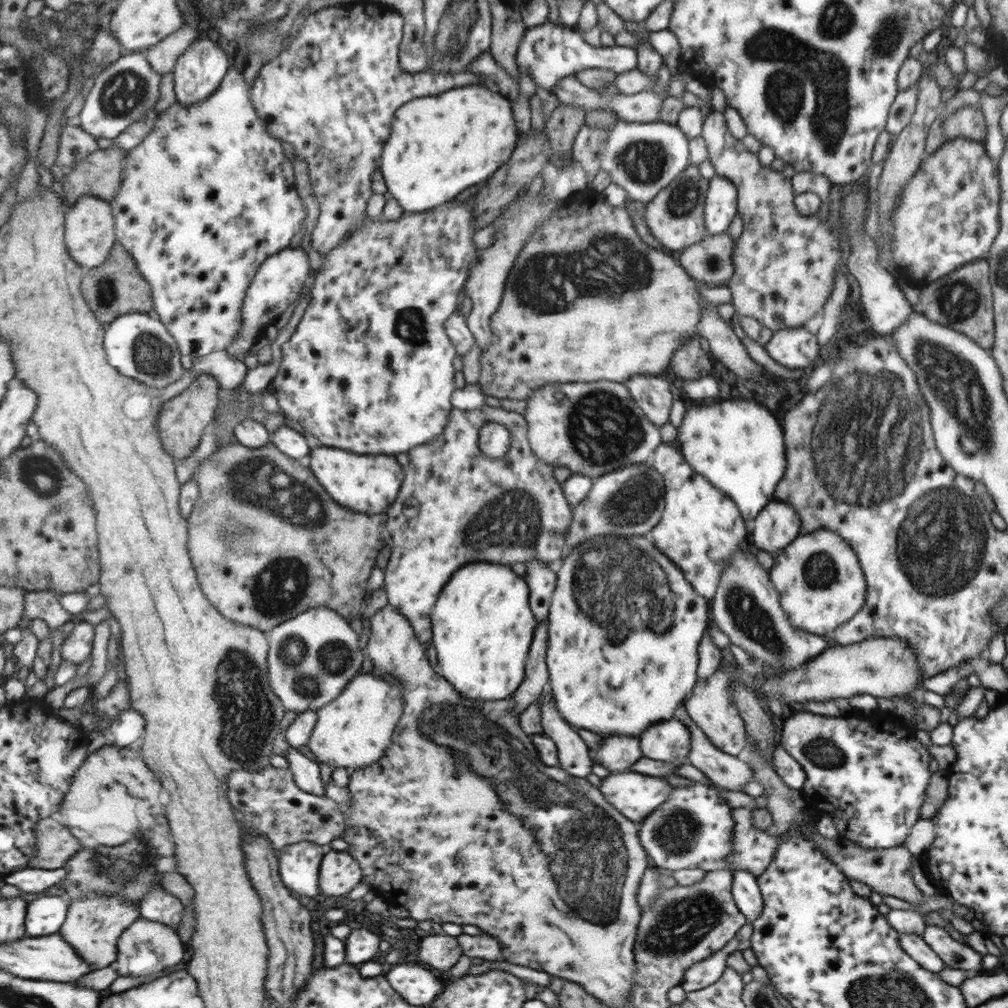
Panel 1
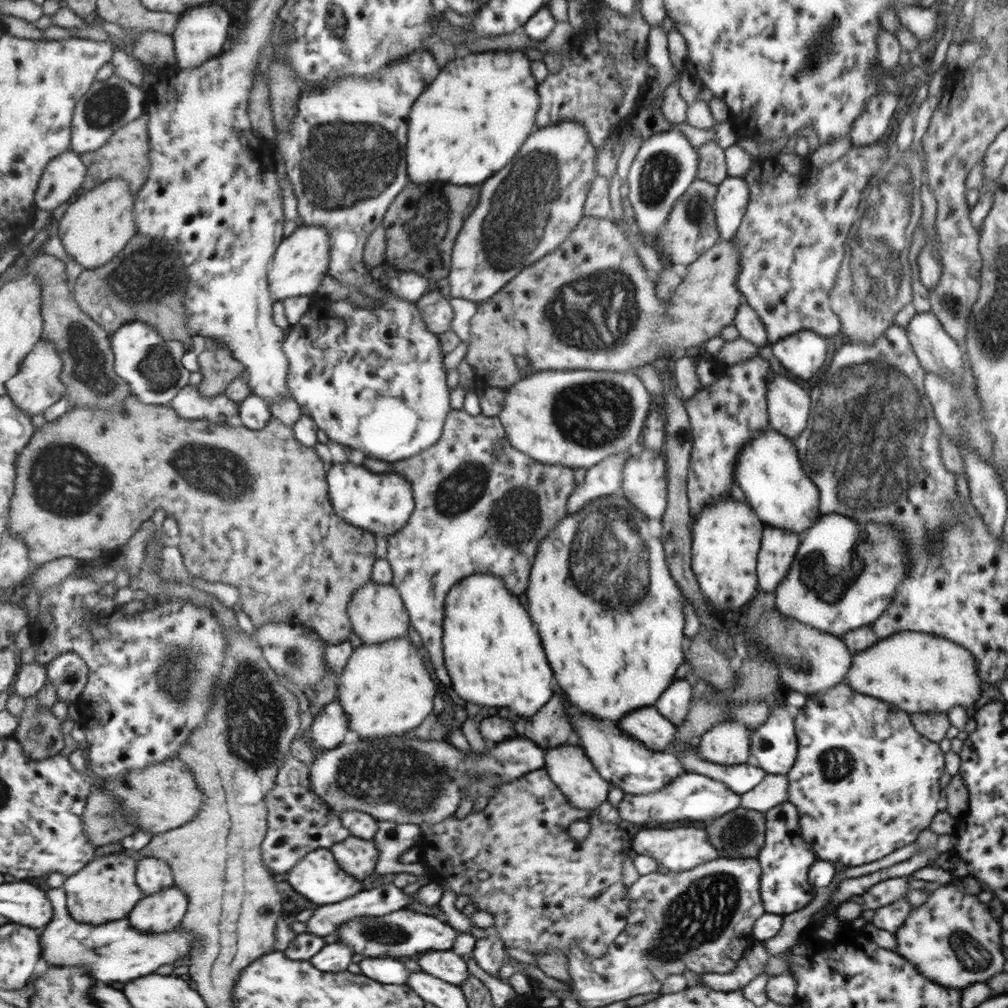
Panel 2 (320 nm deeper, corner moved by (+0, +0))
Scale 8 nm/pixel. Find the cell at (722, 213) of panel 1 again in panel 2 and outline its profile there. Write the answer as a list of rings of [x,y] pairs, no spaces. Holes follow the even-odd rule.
[[[726,177],[717,185],[716,209],[717,228],[722,241],[733,238],[743,222],[751,193],[748,183],[741,177]]]

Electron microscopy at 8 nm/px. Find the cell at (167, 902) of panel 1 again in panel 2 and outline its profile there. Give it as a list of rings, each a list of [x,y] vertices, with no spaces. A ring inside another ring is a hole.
[[[143,857],[138,862],[136,879],[145,895],[155,894],[176,884],[171,865],[157,857]]]

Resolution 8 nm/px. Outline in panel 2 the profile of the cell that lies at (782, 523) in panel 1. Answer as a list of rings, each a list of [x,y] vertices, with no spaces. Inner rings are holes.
[[[763,525],[757,554],[757,584],[761,591],[772,593],[789,570],[799,547],[801,535]]]

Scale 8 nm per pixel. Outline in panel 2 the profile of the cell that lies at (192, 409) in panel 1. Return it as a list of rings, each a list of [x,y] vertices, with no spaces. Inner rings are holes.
[[[205,337],[206,350],[197,357],[199,370],[204,374],[203,382],[198,386],[202,395],[214,397],[224,394],[228,386],[242,376],[246,366],[237,360],[229,347],[221,347],[214,338]]]

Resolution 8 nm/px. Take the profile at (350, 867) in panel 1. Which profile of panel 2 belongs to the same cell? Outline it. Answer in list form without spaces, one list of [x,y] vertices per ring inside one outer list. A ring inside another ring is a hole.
[[[351,835],[347,840],[334,844],[331,848],[341,868],[357,880],[365,880],[376,872],[380,862],[380,852],[373,841]]]

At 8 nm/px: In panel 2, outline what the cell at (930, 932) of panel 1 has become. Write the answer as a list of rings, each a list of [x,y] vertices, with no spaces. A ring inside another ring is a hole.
[[[952,882],[940,885],[927,895],[927,898],[916,907],[909,909],[905,920],[894,932],[894,952],[910,961],[919,972],[929,980],[941,984],[943,988],[965,988],[973,982],[985,982],[997,972],[1003,972],[1005,958],[1001,956],[1001,926],[999,918],[993,918],[985,903],[981,903],[976,895],[968,894],[962,887]]]

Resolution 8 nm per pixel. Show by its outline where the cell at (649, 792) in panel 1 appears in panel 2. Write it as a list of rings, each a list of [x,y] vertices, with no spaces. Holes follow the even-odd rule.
[[[684,772],[655,793],[623,794],[616,810],[620,821],[625,820],[638,827],[662,826],[677,820],[699,820],[708,823],[740,806],[740,796],[731,791],[718,780],[711,780],[699,773]]]

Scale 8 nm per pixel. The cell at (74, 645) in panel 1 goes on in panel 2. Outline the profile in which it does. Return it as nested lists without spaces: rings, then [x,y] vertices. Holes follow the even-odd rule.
[[[66,653],[48,666],[48,682],[57,689],[58,700],[76,704],[87,691],[90,669],[76,653]]]

